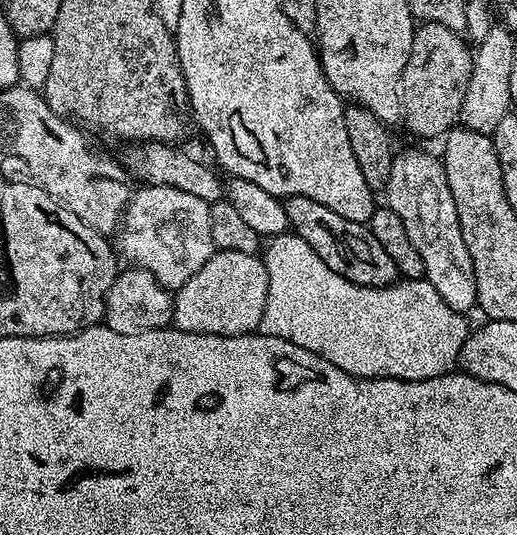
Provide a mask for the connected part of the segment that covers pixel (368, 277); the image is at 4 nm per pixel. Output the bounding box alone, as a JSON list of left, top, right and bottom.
[283,195,398,287]

